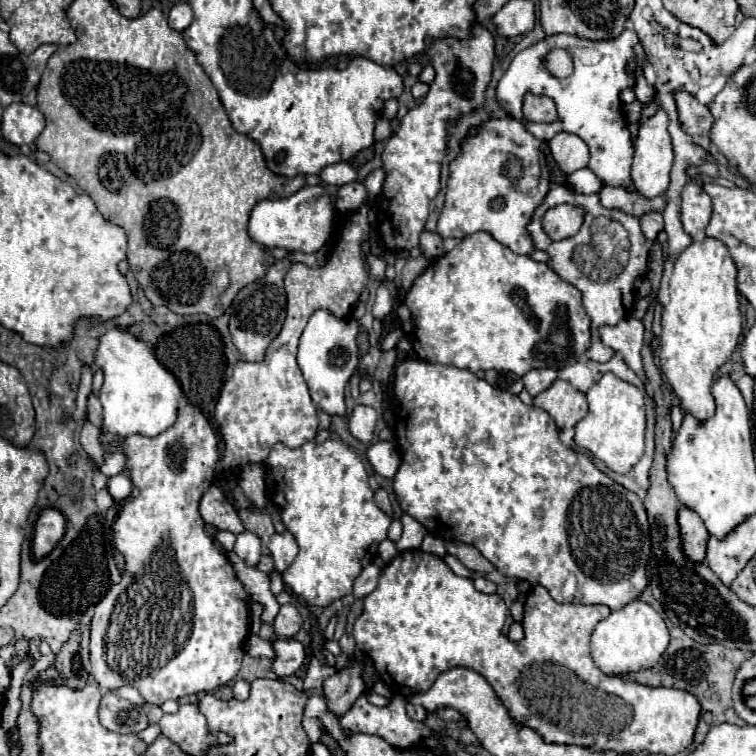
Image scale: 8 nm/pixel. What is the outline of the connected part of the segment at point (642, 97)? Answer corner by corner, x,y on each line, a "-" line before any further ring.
637,74
637,82
635,82
633,92
635,92
635,96
637,96
637,100
639,100
639,102
647,104
647,102
649,102
649,98
655,94
655,88
647,84
647,80
645,80
645,76
643,76
643,74

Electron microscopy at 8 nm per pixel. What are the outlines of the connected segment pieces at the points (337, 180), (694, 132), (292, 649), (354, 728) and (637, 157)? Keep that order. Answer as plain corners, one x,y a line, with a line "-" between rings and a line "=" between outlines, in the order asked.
337,162
337,164
331,164
331,166
323,168
323,172
319,174
319,178
323,182
327,182
327,184
343,186
347,182
357,182
359,174
357,174
357,170
349,162
=
677,92
675,94
677,110
679,110
679,122
683,130
693,138
693,142
705,150
709,150
709,132
713,126
713,116
707,106
699,104
691,94
=
275,640
273,652
275,656
271,658
271,668
277,678
293,676
305,660
305,648
297,640
=
361,694
355,704
339,718
341,726
351,730
351,732
363,732
363,734
377,734
381,736
387,744
395,746
395,748
407,748
415,742
419,742
421,738
427,738
431,736
431,730
423,724
423,722
417,722
417,720
411,720
405,712
405,698
403,696
393,696
391,698
391,704
385,706
385,708
379,708
379,706
373,706
365,694
=
657,106
657,112
639,124
639,134
635,140
635,154
633,154
633,186
647,198
665,194
669,186
669,170
673,164
673,150
671,150
671,136
667,132
669,116
667,112

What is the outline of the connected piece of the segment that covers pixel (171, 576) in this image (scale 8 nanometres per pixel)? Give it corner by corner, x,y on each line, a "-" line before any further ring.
187,404
179,410
177,422
163,434
155,436
155,438
145,438
145,436
129,436
125,440
125,454
127,454
127,468
131,470
131,482
139,488
139,496
131,498
117,514
117,520
113,524
113,542
115,548
125,556
125,570
123,572
123,580
119,582
117,588
111,588
105,598
95,606
95,616
91,622
91,676
95,680
95,684
103,690
117,690
121,686
133,686
141,692
141,696
149,702
149,704
163,704
165,700
179,700
183,696
189,694
197,694
197,692
213,692
219,686
227,684
229,680
235,678
235,674
241,668
241,660
245,656
243,648
249,636
249,594
245,592
243,584
239,582
239,578
235,576
235,570
231,566
231,562
225,558
225,554
213,544
213,540
207,536
205,532
205,522
199,514
199,500
201,496
207,492
207,488
213,482
213,474
215,474
215,466
219,462
219,450
217,450
217,436
211,428
211,424
207,422
207,418
201,414
199,408
195,408
193,404

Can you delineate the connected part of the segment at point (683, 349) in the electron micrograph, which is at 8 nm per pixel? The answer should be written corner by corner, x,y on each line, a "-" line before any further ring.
705,238
701,242
693,240
675,260
671,280
669,280
671,300
663,306
663,334
659,348
659,368
667,384
681,398
681,408
691,412
695,418
705,420
715,412
715,400
711,396
711,384
715,370
731,358
741,334
741,312
739,312
739,292
737,292
737,266
729,254
729,248
717,238

